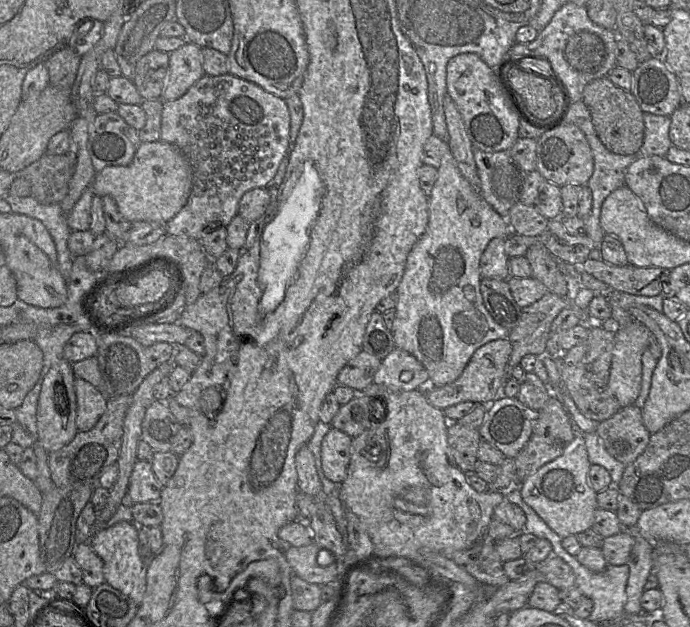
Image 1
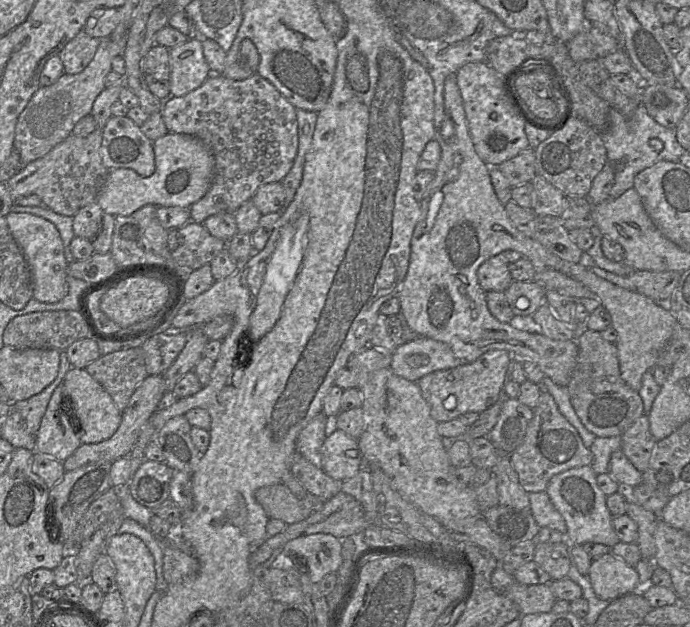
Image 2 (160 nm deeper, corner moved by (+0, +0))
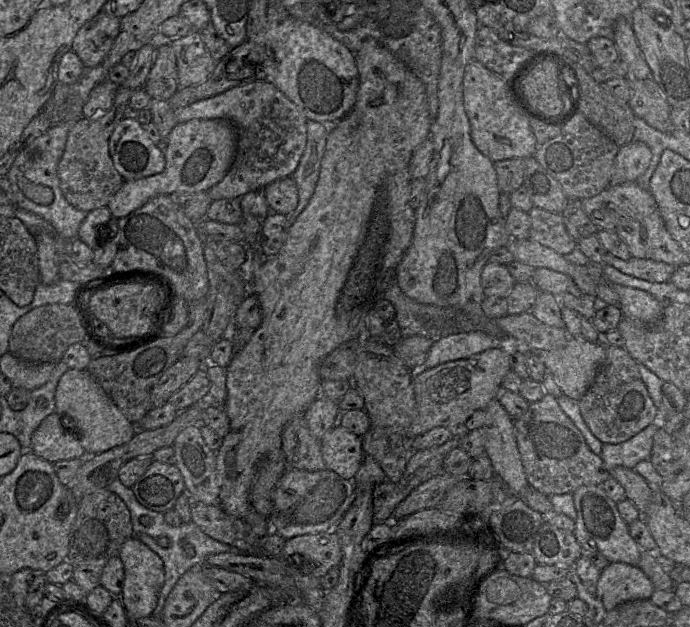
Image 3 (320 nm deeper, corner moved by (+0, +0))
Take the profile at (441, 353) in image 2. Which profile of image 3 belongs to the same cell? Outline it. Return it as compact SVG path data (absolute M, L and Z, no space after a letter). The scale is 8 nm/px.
M480 330L458 332L448 336L441 337L439 339L434 340L433 344L431 345L427 353L426 360L421 365L421 369L419 370L427 370L448 361L469 358L474 354L481 353L490 348L505 347L501 345L501 340L502 339L495 339Z

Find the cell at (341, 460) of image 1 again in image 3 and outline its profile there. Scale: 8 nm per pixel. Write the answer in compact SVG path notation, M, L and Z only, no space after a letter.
M338 426L329 429L321 439L325 468L347 480L354 480L363 456L362 437Z

